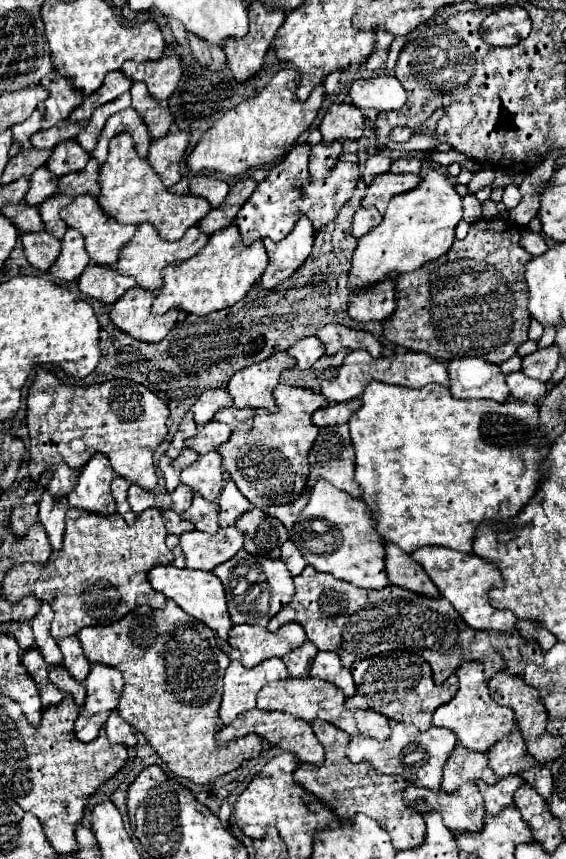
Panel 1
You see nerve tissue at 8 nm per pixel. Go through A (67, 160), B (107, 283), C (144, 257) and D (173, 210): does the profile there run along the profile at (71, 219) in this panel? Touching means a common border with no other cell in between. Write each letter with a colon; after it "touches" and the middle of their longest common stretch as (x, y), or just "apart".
A: apart
B: touches (102, 265)
C: touches (125, 245)
D: touches (112, 216)

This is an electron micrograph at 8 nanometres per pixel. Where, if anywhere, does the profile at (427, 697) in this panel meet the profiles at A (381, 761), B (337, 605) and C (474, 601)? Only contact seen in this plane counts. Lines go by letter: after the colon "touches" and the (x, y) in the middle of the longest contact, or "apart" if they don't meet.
A: touches (412, 725)
B: touches (405, 650)
C: apart

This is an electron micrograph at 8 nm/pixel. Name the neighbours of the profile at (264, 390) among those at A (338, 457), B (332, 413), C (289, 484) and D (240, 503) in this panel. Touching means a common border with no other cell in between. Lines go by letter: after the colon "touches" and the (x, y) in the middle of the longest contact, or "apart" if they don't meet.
A: apart
B: apart
C: touches (273, 400)
D: apart

